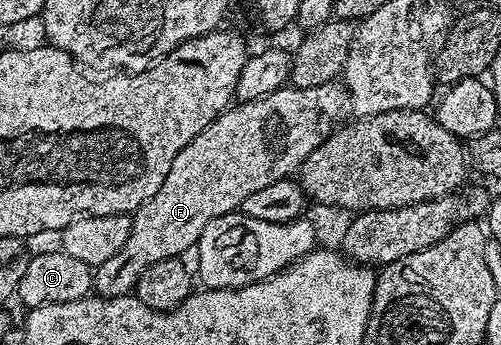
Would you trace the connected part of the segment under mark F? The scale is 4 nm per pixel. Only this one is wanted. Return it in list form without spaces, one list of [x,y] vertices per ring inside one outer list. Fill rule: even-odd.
[[[331,83],[316,85],[314,89],[284,87],[224,109],[191,140],[189,148],[173,159],[173,167],[169,167],[169,175],[165,175],[165,183],[161,183],[157,195],[135,210],[125,247],[105,259],[105,263],[94,266],[91,278],[94,296],[128,296],[145,267],[170,257],[178,258],[186,249],[194,250],[201,231],[214,217],[236,212],[253,191],[290,178],[323,142],[324,136],[332,132],[330,121],[339,109],[339,93],[334,87]],[[231,132],[262,145],[231,145]],[[191,173],[207,178],[194,181]]]

